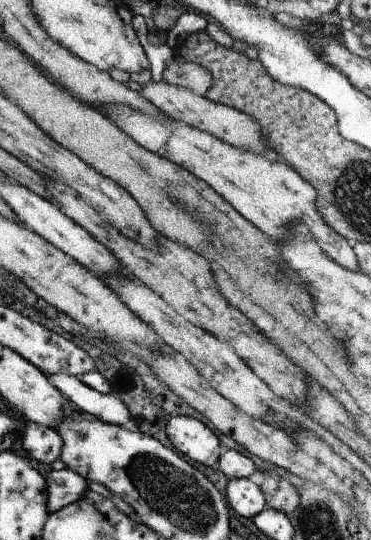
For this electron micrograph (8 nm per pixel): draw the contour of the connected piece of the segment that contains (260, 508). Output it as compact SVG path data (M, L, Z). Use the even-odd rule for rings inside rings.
M235 478L227 483L227 501L240 516L254 519L265 510L265 497L250 478Z

